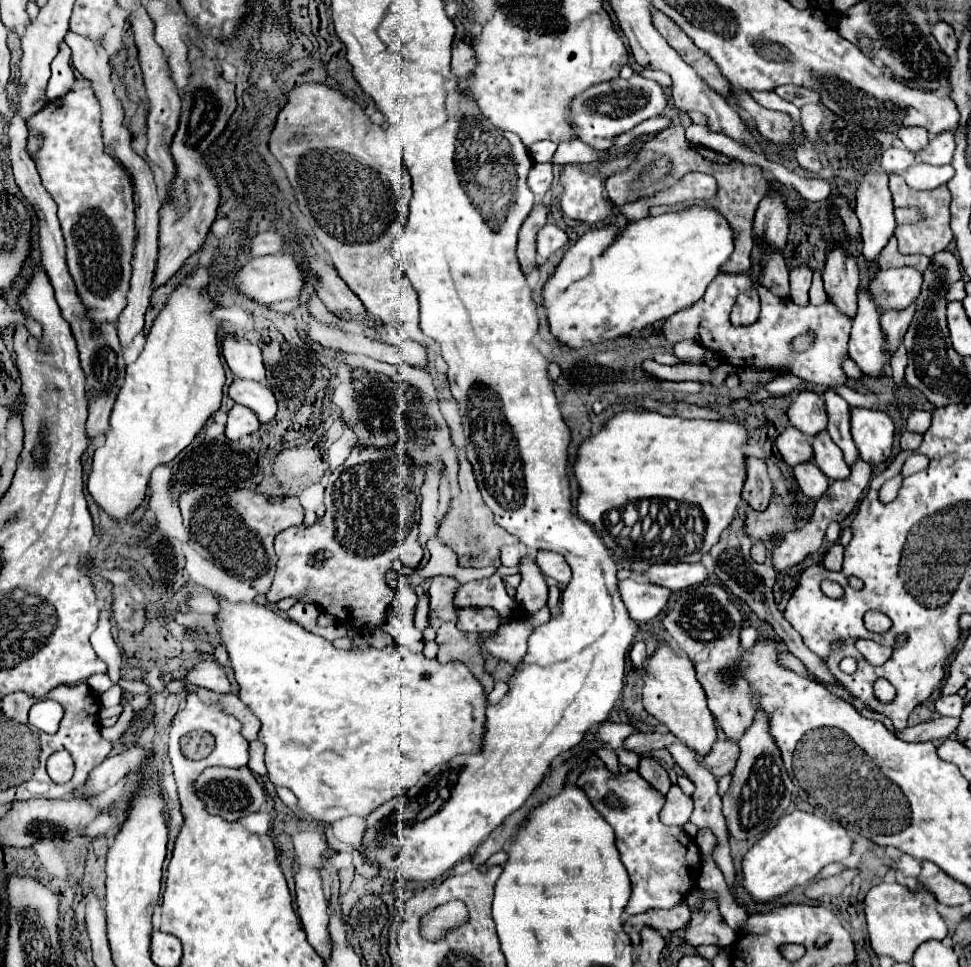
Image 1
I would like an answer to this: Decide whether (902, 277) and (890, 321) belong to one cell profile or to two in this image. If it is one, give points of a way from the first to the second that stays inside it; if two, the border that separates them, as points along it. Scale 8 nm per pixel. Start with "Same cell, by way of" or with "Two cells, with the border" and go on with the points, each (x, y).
Two cells, with the border (880, 315), (882, 315), (882, 313), (885, 313), (886, 311), (904, 310), (905, 308), (908, 308), (912, 303), (916, 303)

